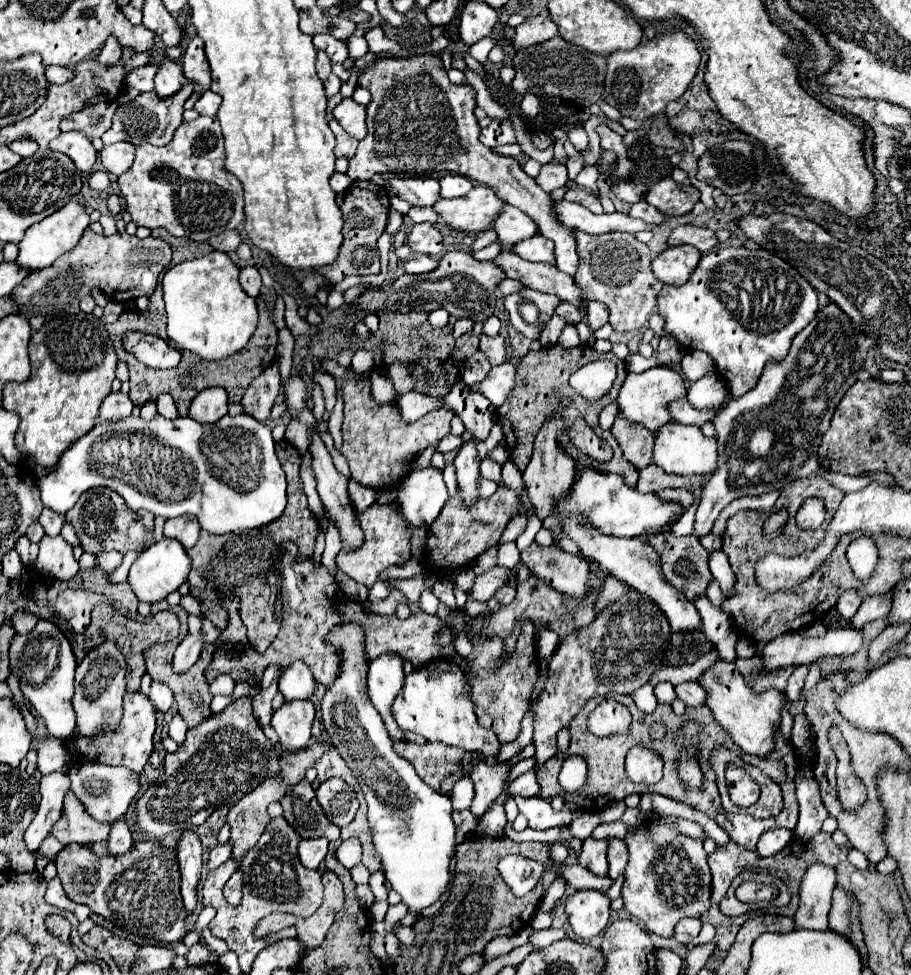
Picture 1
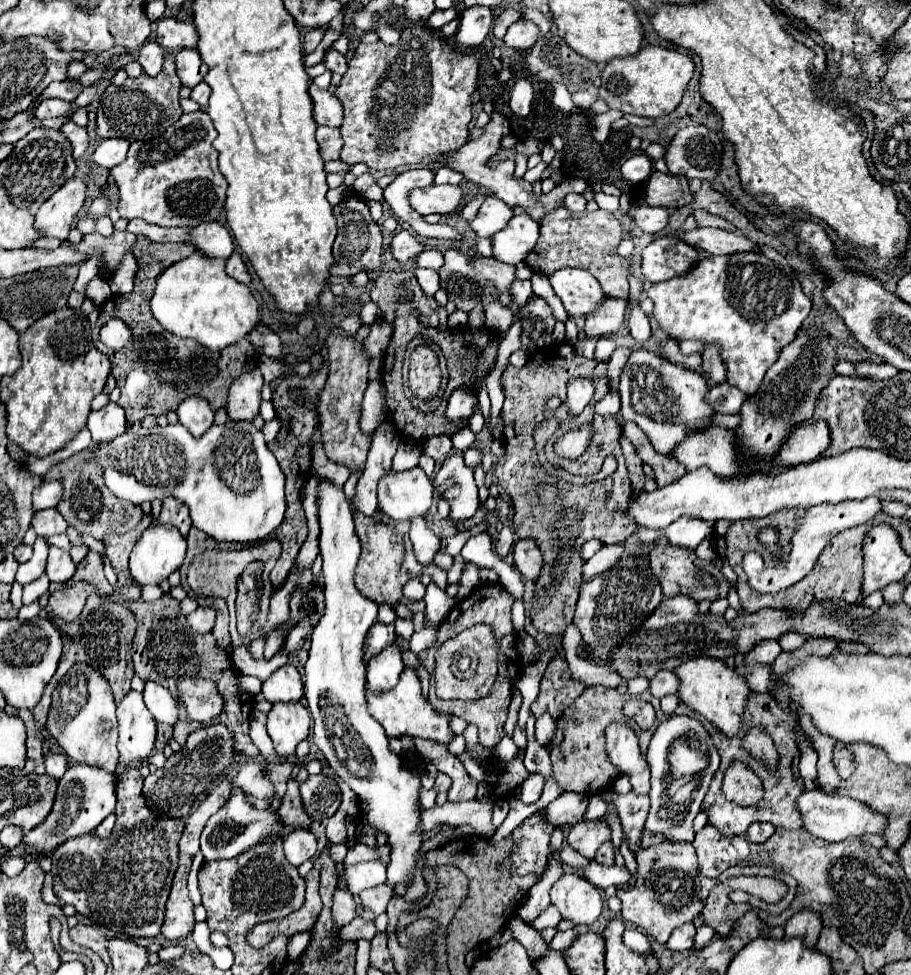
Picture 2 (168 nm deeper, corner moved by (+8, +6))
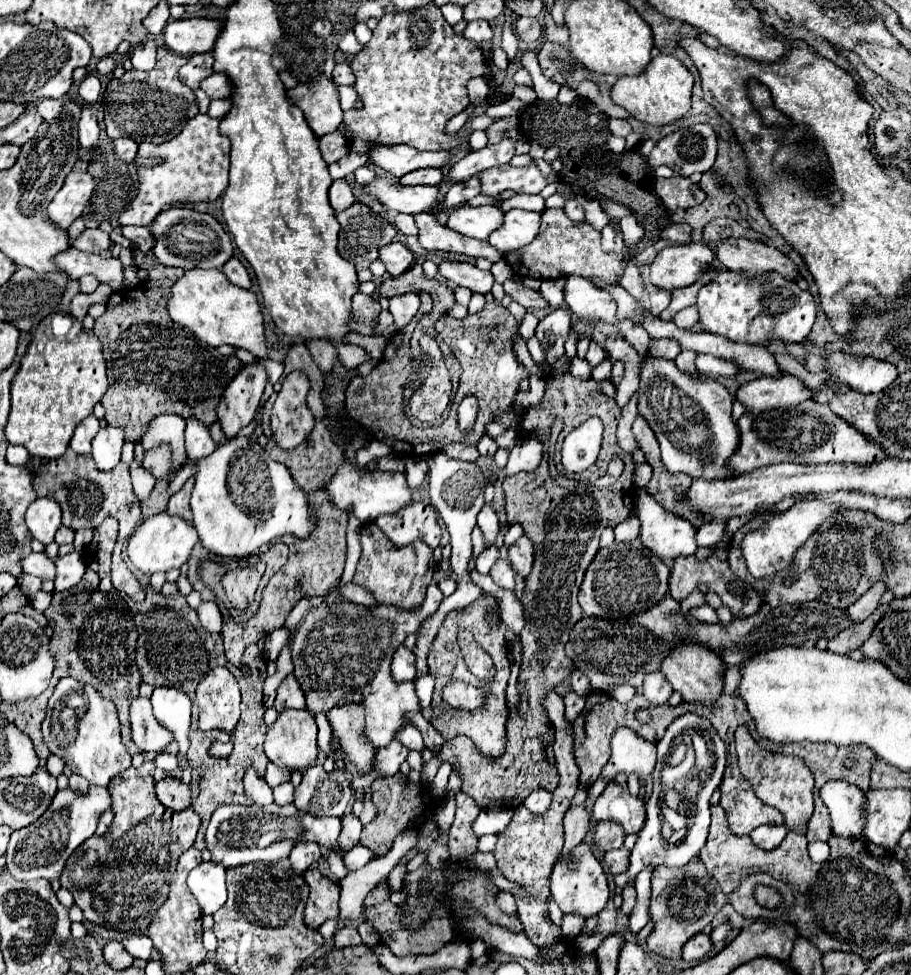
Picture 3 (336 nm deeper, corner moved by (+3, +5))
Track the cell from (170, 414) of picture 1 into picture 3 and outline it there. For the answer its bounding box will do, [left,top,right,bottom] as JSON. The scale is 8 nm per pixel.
[143,415,187,471]

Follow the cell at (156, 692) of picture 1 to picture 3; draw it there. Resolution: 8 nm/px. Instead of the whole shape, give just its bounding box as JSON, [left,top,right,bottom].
[151,687,191,755]

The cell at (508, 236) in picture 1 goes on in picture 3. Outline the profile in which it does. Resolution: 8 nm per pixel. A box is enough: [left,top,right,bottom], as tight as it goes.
[447,205,503,241]

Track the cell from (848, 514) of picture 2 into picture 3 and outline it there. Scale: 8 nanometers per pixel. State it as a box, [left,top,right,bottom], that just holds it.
[739,501,837,577]

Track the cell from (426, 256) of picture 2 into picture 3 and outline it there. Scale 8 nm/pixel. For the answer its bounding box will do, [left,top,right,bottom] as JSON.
[439,263,493,293]

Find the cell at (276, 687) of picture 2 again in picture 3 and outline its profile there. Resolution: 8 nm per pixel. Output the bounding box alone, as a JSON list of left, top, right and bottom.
[275,675,305,713]

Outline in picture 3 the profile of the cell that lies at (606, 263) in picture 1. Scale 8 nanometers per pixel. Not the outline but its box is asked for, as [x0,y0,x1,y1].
[505,209,623,283]

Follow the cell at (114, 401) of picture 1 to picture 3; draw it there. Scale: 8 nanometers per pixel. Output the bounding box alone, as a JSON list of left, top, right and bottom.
[93,427,123,471]

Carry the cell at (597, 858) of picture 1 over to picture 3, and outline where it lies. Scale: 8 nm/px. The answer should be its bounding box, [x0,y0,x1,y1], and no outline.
[593,821,625,851]

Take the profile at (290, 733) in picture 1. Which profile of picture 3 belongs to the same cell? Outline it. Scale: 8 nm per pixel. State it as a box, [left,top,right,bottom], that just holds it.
[265,709,317,771]

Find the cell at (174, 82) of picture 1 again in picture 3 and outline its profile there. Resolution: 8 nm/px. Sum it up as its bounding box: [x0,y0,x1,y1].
[131,41,157,71]

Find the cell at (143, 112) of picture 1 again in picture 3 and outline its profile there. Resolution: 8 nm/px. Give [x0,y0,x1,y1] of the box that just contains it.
[103,47,199,143]

